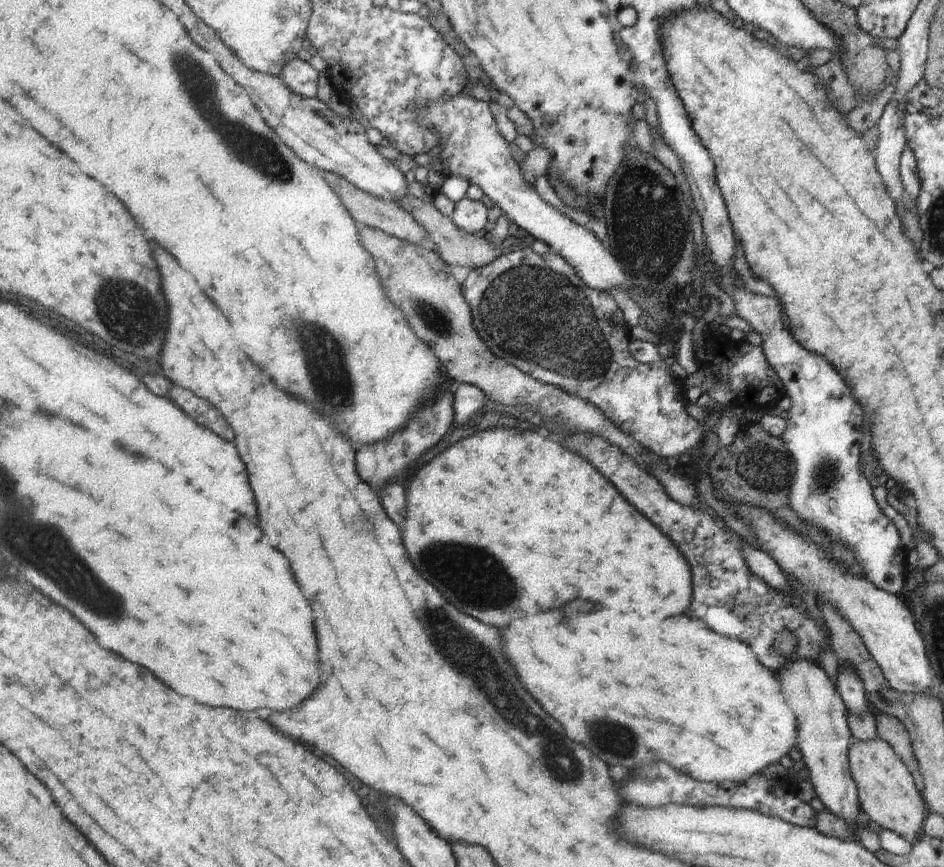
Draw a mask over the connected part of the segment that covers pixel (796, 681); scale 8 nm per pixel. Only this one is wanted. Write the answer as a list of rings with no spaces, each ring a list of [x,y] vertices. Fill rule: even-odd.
[[[791,662],[787,668],[777,672],[781,694],[787,702],[787,706],[795,712],[799,722],[799,740],[797,750],[803,756],[803,772],[811,778],[811,784],[817,792],[817,798],[825,804],[827,812],[835,814],[837,818],[843,818],[845,822],[855,822],[857,816],[857,788],[849,774],[849,742],[851,742],[851,730],[849,730],[849,718],[847,710],[843,706],[843,700],[839,698],[837,690],[833,690],[831,682],[827,680],[823,668],[817,668],[815,664],[807,662]]]

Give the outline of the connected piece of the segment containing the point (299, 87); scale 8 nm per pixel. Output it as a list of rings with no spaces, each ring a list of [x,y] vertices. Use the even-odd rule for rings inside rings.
[[[291,58],[291,64],[283,70],[283,82],[287,82],[293,92],[301,94],[301,98],[315,98],[319,72],[309,62]]]

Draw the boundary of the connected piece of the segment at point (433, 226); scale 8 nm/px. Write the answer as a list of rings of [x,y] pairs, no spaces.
[[[407,196],[407,200],[401,200],[399,206],[403,206],[407,212],[411,212],[415,216],[415,220],[419,220],[429,232],[431,232],[431,240],[437,244],[437,252],[445,258],[445,262],[449,262],[451,266],[455,264],[461,264],[461,266],[471,266],[473,268],[479,268],[479,266],[487,266],[487,264],[493,264],[495,260],[499,260],[503,254],[505,254],[505,244],[493,244],[491,236],[489,234],[483,234],[483,236],[477,236],[477,234],[469,234],[465,230],[461,230],[451,216],[445,216],[441,214],[435,204],[431,202],[423,202],[415,196]]]

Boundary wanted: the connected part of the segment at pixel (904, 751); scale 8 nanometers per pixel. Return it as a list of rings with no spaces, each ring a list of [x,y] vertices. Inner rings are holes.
[[[881,714],[875,718],[875,724],[877,724],[877,736],[879,736],[879,740],[885,742],[895,752],[897,758],[901,758],[901,762],[905,764],[905,768],[911,772],[911,778],[915,782],[915,788],[921,792],[923,790],[923,778],[919,774],[917,762],[911,758],[913,756],[913,750],[911,750],[909,736],[903,730],[903,726],[895,718],[881,716]]]

